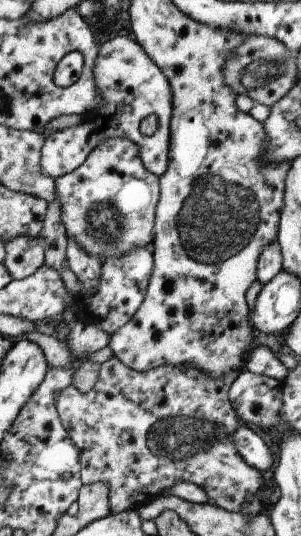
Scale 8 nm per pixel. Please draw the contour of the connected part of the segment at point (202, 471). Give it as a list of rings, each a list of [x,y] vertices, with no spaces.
[[[112,356],[99,365],[98,377],[91,390],[82,392],[72,385],[60,390],[56,410],[67,436],[79,451],[80,482],[103,482],[107,486],[110,514],[147,504],[149,499],[180,482],[199,486],[207,496],[207,503],[232,513],[239,512],[241,504],[249,496],[256,496],[263,485],[260,472],[243,462],[231,438],[239,426],[228,390],[239,373],[235,370],[211,378],[193,364],[163,364],[137,372]]]

